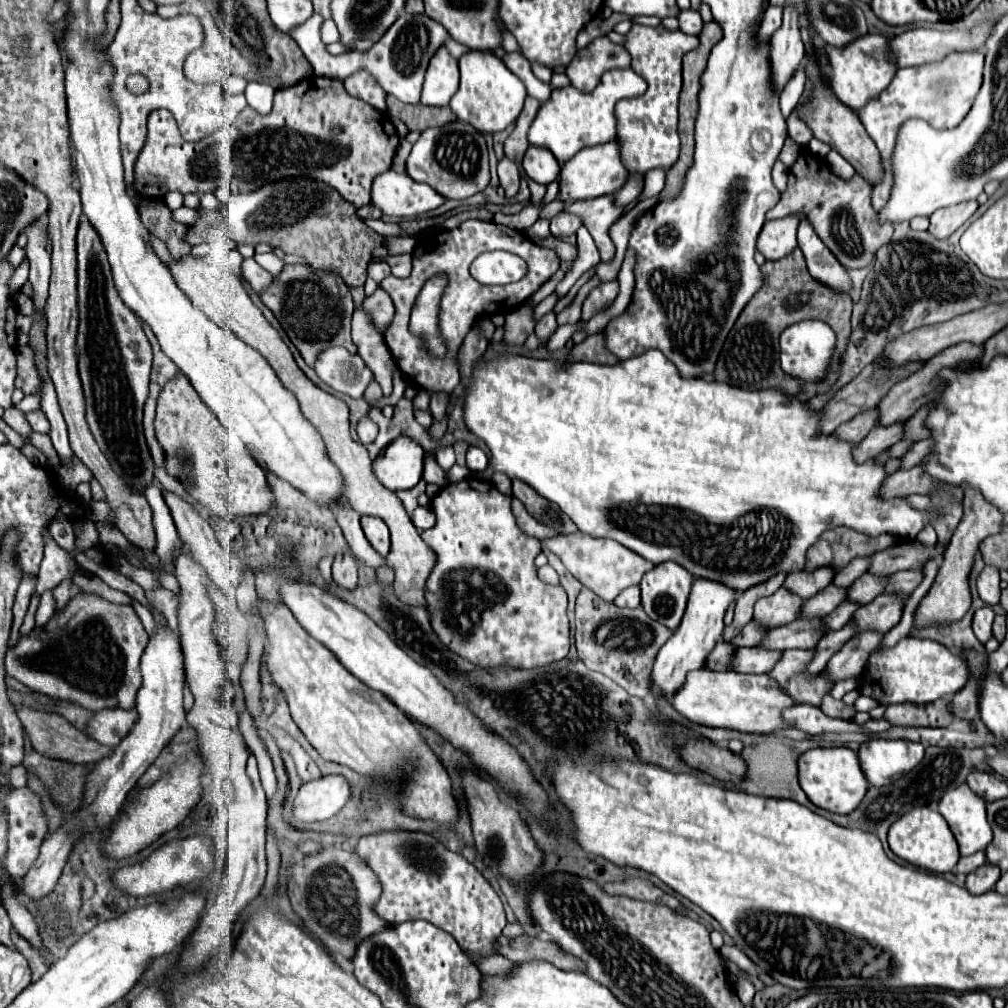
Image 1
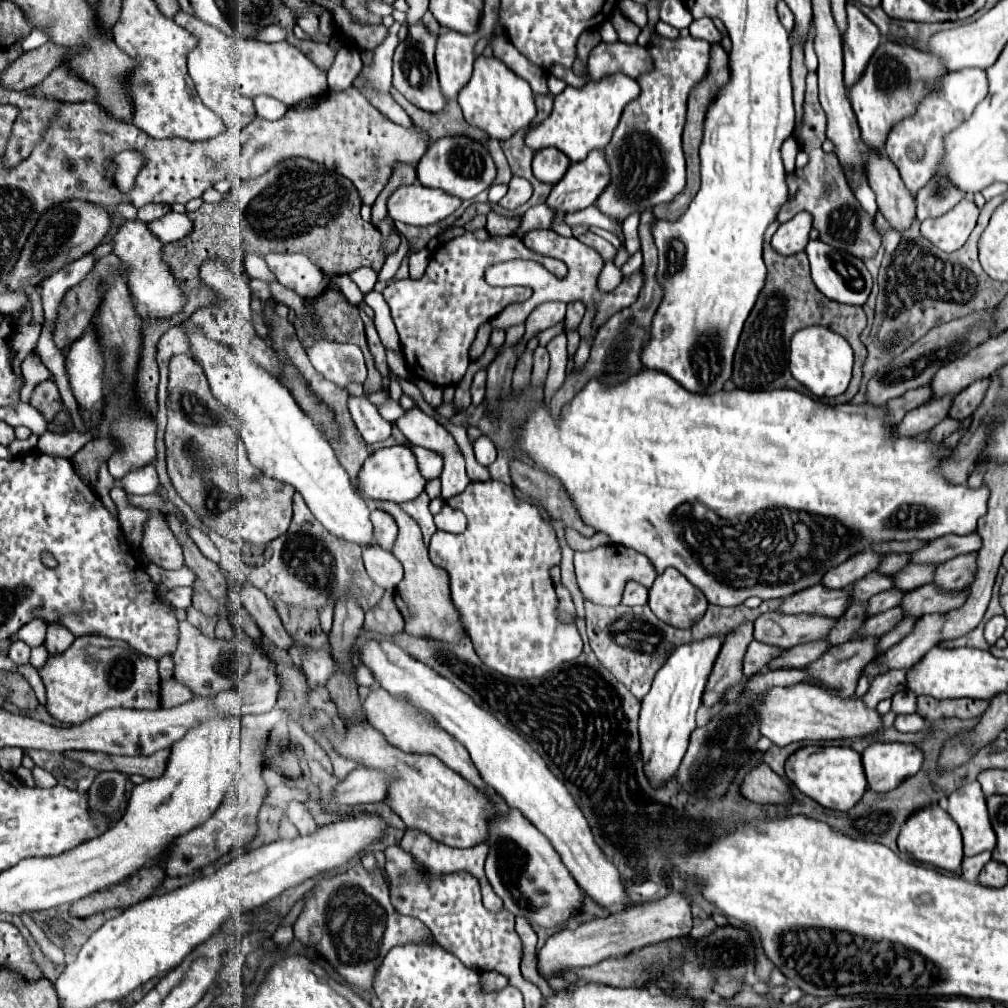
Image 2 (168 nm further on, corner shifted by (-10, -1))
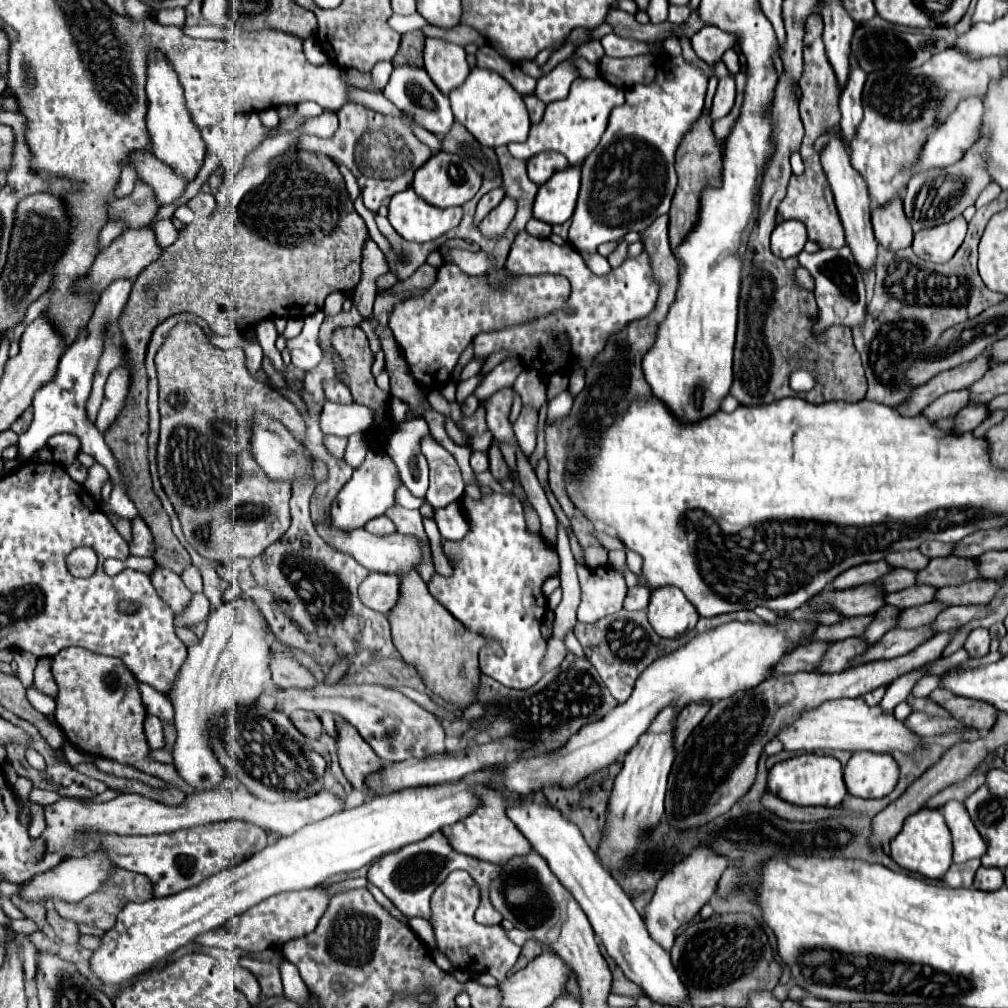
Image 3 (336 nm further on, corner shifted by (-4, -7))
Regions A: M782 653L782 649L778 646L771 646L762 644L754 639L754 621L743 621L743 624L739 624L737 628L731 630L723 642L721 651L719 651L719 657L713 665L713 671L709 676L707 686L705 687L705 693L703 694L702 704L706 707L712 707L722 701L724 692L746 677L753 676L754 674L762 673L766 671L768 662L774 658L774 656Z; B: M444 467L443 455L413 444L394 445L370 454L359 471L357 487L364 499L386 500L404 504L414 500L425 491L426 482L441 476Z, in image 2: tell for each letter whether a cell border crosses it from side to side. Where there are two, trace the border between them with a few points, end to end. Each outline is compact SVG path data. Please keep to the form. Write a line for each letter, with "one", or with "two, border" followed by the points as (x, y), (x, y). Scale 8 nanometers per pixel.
A: two, border (753, 638), (748, 643), (741, 661), (741, 670), (744, 676)
B: two, border (405, 445), (412, 451), (419, 471), (427, 480)

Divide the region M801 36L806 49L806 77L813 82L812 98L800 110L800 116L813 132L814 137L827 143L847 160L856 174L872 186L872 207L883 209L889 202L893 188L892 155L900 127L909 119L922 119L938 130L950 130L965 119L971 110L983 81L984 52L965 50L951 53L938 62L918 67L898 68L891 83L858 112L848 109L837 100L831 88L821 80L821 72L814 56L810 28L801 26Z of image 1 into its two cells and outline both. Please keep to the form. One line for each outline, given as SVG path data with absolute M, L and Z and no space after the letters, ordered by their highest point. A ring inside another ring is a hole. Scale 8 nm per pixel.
M807 24L801 26L801 36L806 49L805 71L806 77L813 82L814 91L812 98L800 110L800 116L804 118L805 123L813 132L814 137L823 143L827 143L831 150L837 151L841 157L847 160L856 174L863 177L869 186L877 185L882 180L882 159L875 145L875 142L869 137L867 130L859 119L858 112L848 109L847 105L843 105L837 100L831 88L821 80L821 72L814 56L812 40L810 39L810 28Z
M965 50L951 53L938 62L918 67L898 68L891 83L876 97L858 111L859 119L880 153L882 159L882 180L872 186L872 207L883 209L889 202L893 188L892 155L895 150L900 127L909 119L922 119L938 130L950 130L965 119L971 110L983 81L984 52Z

